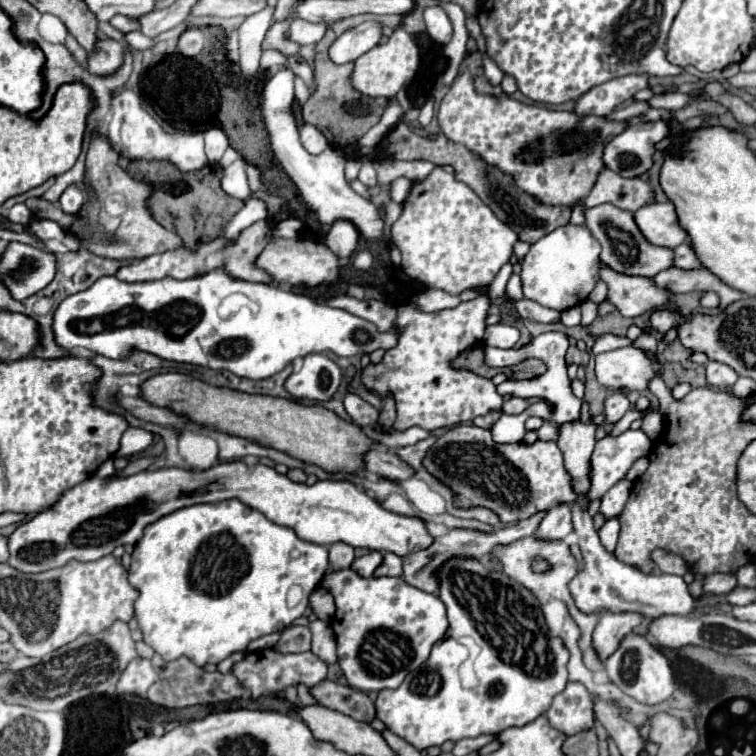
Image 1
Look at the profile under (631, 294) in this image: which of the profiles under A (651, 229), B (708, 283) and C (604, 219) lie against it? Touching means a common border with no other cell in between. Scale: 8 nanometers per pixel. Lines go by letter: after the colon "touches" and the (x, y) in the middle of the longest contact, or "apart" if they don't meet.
A: apart
B: touches (660, 287)
C: touches (625, 273)

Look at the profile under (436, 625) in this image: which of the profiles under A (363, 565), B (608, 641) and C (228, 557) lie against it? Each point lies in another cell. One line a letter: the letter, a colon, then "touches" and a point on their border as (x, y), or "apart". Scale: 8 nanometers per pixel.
A: touches (359, 573)
B: apart
C: touches (323, 575)

